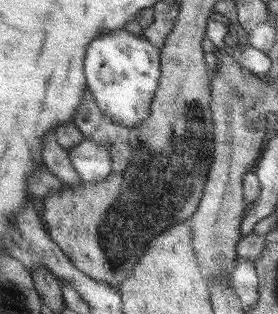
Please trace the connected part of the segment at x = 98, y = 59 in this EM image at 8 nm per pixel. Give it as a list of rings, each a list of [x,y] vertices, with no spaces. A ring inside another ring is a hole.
[[[126,29],[101,34],[90,42],[84,57],[85,78],[97,106],[109,118],[135,129],[149,116],[153,94],[161,79],[160,50],[147,38],[132,34]]]

